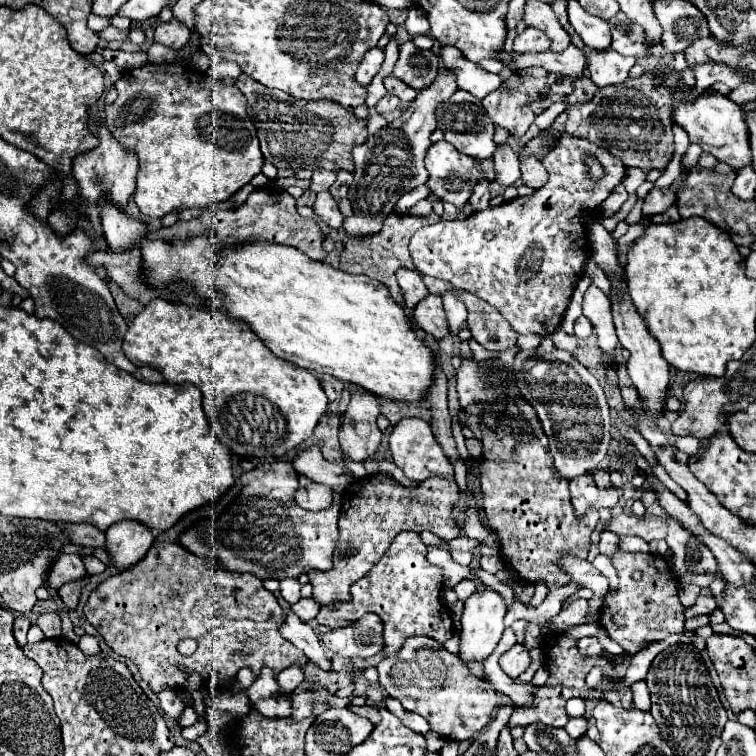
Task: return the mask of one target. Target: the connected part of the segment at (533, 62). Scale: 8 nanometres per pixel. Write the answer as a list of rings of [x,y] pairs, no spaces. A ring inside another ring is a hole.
[[[570,44],[564,52],[552,52],[546,50],[542,54],[508,54],[502,50],[502,62],[506,62],[508,68],[528,68],[528,66],[542,66],[548,72],[554,74],[564,74],[570,78],[580,78],[584,76],[586,70],[586,56],[584,50],[576,48],[574,44]]]

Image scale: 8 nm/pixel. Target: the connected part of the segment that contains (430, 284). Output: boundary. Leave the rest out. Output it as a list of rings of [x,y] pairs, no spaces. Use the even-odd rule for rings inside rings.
[[[424,276],[424,284],[426,284],[426,288],[430,290],[430,294],[438,294],[438,296],[442,296],[442,294],[446,294],[450,288],[454,288],[450,282],[440,280],[440,278],[430,278],[430,276]]]

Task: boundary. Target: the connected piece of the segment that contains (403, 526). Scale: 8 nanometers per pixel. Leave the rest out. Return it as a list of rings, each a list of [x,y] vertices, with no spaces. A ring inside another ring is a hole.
[[[364,476],[352,482],[344,490],[342,512],[340,512],[340,542],[338,550],[334,550],[334,566],[326,572],[308,574],[310,584],[314,588],[314,600],[320,606],[332,606],[336,602],[350,600],[352,582],[360,580],[364,574],[372,570],[372,566],[386,554],[396,534],[402,530],[430,530],[436,536],[450,540],[458,536],[458,528],[450,518],[452,506],[458,502],[458,486],[456,480],[448,480],[442,476],[432,476],[416,488],[406,488],[390,476]]]

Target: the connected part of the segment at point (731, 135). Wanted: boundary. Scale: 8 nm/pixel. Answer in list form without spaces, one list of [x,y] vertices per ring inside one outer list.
[[[664,66],[662,86],[666,90],[670,90],[670,96],[672,96],[672,120],[674,120],[674,124],[682,126],[688,132],[690,142],[694,142],[694,144],[708,144],[708,146],[716,146],[716,148],[720,148],[720,146],[732,148],[732,152],[728,154],[728,158],[732,158],[732,160],[728,160],[732,170],[738,170],[738,168],[750,164],[748,130],[746,130],[746,122],[742,118],[740,106],[734,104],[728,96],[712,92],[712,90],[704,90],[700,96],[688,100],[694,88],[684,86],[680,80],[682,80],[680,72],[674,72],[674,70]]]

